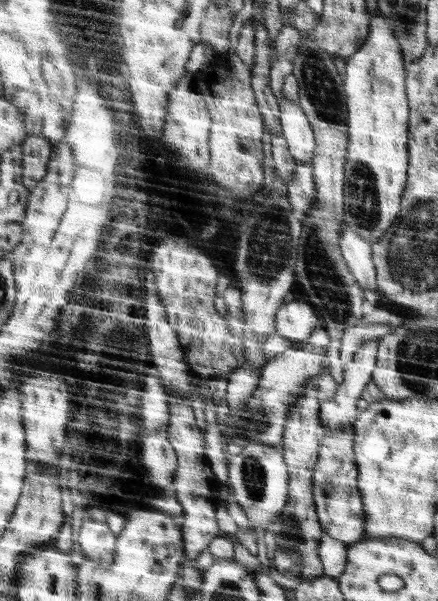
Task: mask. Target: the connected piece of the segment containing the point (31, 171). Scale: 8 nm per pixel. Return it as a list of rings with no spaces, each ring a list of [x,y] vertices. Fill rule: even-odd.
[[[31,135],[22,147],[26,147],[26,187],[32,191],[42,180],[48,175],[48,165],[50,165],[50,157],[55,147],[52,142],[48,141],[42,135]]]

